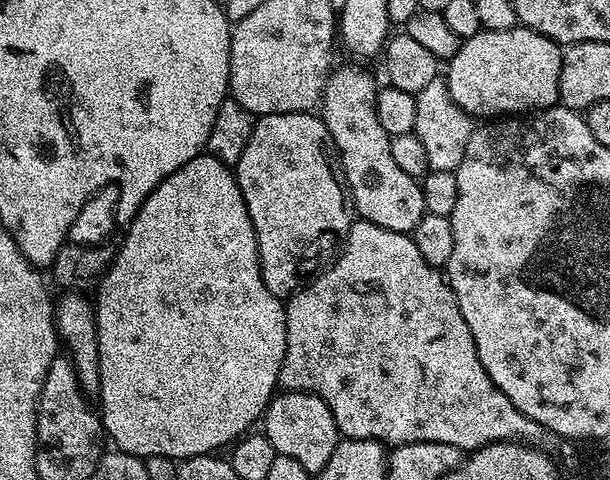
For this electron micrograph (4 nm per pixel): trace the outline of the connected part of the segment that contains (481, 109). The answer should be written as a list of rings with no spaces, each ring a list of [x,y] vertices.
[[[524,26],[498,32],[482,30],[461,42],[461,49],[447,61],[449,73],[444,73],[443,79],[453,101],[470,117],[529,114],[558,103],[561,53],[554,40]]]

